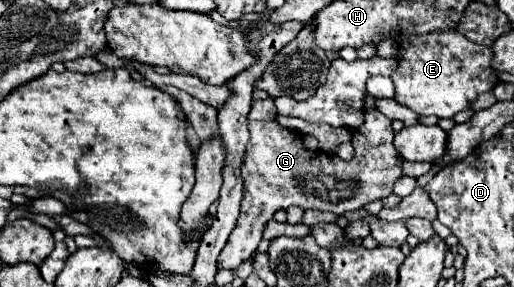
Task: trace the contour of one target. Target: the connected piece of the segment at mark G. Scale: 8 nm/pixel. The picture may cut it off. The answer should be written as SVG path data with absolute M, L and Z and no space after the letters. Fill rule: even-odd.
M376 109L366 111L364 125L353 132L352 161L342 161L340 157L326 155L322 151L308 151L302 145L302 137L298 133L280 127L276 121L248 121L248 129L250 141L242 161L242 211L238 225L230 233L230 239L218 257L218 269L234 269L256 251L264 227L272 219L274 211L298 205L302 209L320 209L344 215L346 211L354 211L362 205L390 195L394 181L402 177L402 161L398 159L398 153L392 145L392 121ZM328 159L334 165L334 171L324 169ZM330 175L338 179L318 179Z

